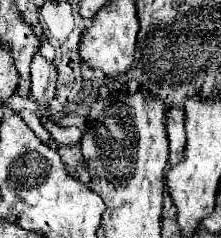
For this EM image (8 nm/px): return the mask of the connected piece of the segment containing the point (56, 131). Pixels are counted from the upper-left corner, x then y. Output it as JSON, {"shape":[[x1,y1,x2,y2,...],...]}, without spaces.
{"shape":[[42,120,42,124,48,128,48,132,52,134,52,138,56,140,58,146,78,146,84,136,80,128,62,128,62,126,56,126,48,120]]}

